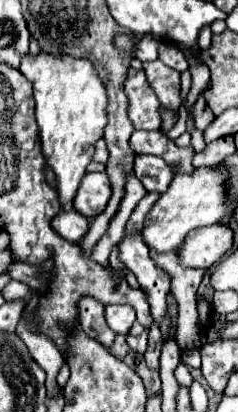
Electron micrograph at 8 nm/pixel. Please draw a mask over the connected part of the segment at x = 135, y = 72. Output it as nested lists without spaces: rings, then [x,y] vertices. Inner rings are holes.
[[[129,69],[125,79],[125,93],[129,97],[129,121],[135,129],[153,131],[161,129],[161,115],[159,115],[159,101],[155,93],[151,93],[143,69]]]

